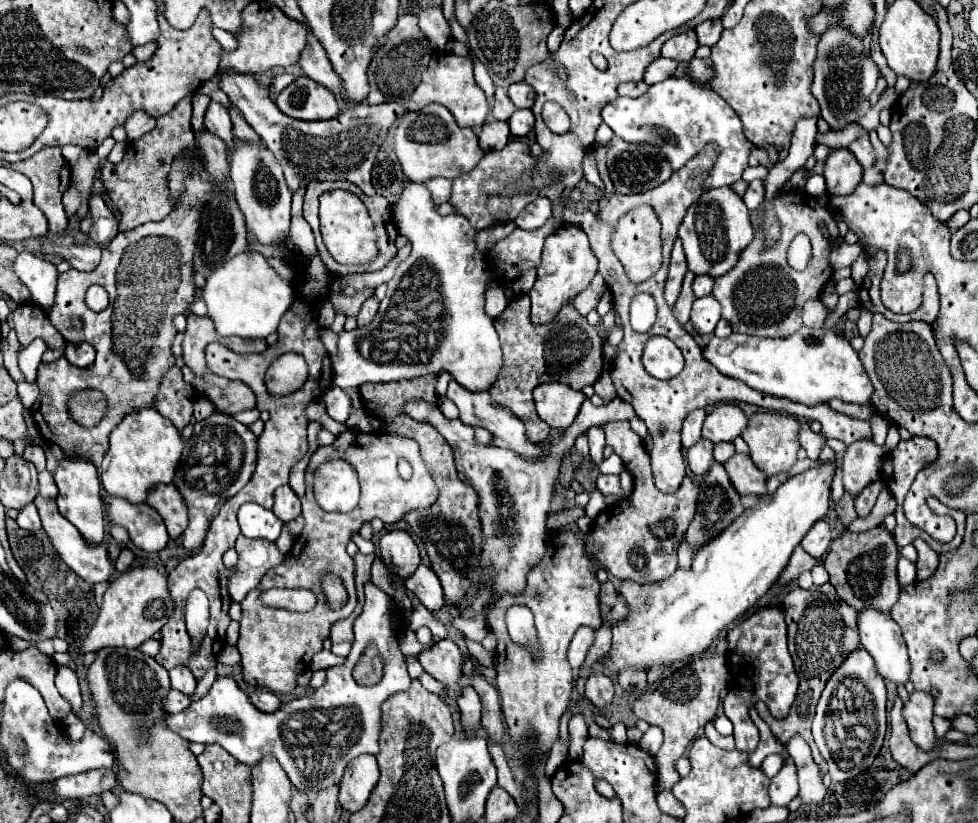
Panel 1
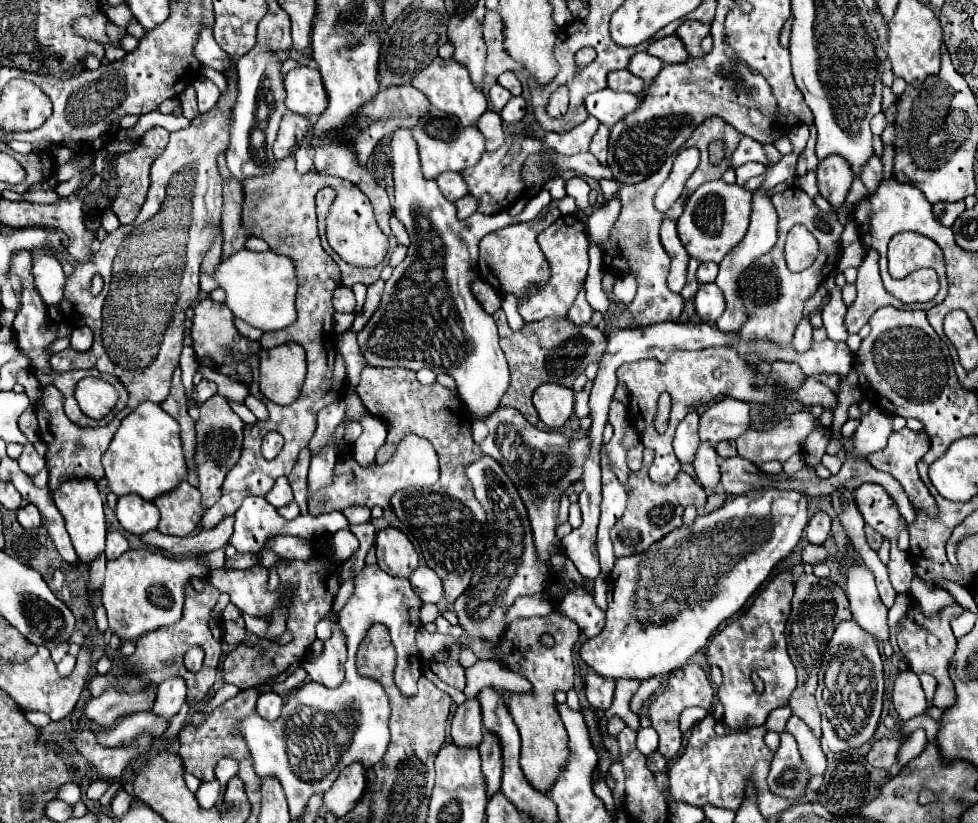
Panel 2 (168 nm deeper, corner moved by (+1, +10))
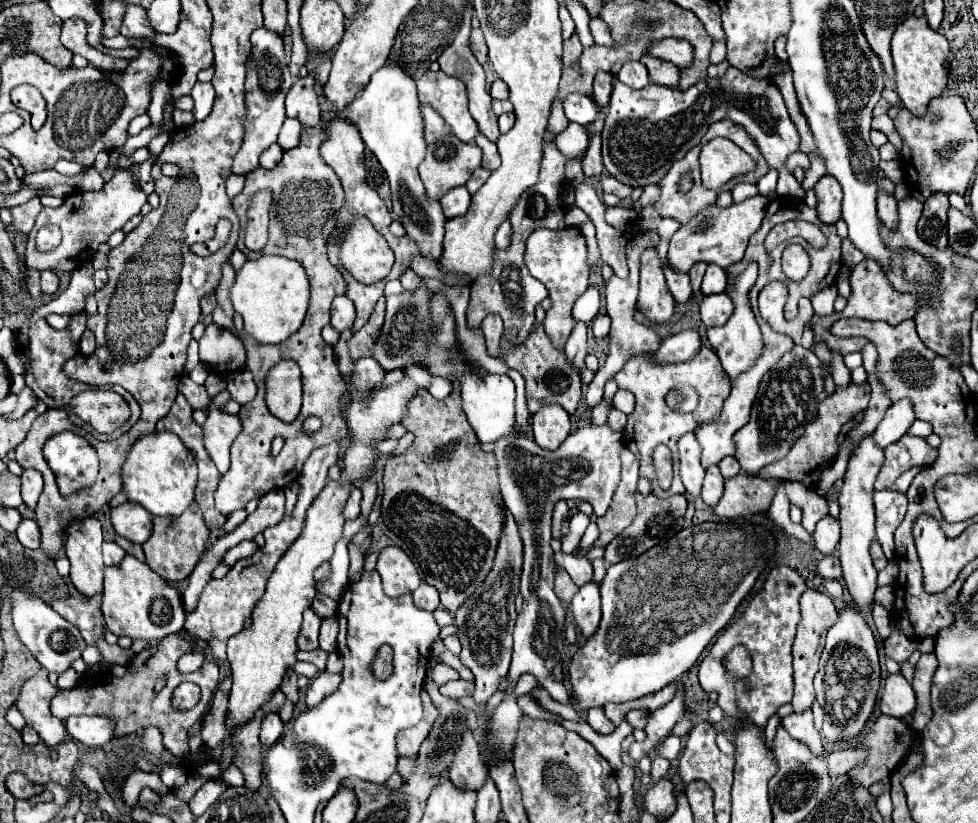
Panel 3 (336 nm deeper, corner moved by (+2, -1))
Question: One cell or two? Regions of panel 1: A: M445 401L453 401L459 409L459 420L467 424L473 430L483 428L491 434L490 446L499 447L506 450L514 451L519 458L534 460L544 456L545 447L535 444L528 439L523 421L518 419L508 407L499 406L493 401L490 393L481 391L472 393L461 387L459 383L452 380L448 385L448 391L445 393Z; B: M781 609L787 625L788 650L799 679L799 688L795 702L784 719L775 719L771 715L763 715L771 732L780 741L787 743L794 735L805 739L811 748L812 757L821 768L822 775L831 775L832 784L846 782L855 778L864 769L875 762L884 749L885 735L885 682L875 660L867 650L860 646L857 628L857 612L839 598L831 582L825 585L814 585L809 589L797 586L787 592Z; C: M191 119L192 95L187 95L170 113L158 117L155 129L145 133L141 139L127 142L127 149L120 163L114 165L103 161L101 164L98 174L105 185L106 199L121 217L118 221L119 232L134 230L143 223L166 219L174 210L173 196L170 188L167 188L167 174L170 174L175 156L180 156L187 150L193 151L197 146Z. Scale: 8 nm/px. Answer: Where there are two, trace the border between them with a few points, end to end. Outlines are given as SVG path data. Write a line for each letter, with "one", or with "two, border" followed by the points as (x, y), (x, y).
A: one
B: two, border (859, 646), (830, 674), (811, 721), (811, 736), (826, 760), (828, 771)
C: one

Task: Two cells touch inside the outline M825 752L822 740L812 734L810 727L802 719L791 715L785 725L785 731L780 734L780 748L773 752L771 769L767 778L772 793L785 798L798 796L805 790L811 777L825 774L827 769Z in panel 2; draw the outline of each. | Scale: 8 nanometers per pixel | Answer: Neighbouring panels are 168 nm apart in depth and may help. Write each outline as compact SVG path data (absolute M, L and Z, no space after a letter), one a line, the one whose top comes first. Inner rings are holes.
M791 715L785 725L786 732L794 737L807 774L811 777L825 774L827 755L822 740L817 739L802 719Z
M790 733L780 734L780 748L773 752L767 782L775 795L785 798L798 796L811 779L805 770L798 746Z

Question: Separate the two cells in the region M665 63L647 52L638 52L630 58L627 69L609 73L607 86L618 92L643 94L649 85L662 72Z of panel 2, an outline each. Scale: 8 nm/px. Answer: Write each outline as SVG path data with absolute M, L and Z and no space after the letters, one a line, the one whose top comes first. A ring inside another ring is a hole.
M638 52L630 58L627 69L633 75L640 77L644 84L649 85L661 74L663 67L665 63L658 57L653 57L647 52Z
M628 69L616 70L609 73L607 86L618 92L629 92L634 94L643 94L646 84L640 77L633 75Z

